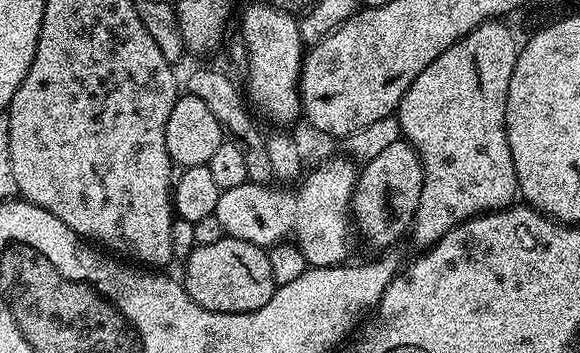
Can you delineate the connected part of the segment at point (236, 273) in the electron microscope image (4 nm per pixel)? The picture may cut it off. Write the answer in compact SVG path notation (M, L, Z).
M225 236L208 246L196 245L183 260L183 283L196 304L212 312L254 312L271 302L274 282L268 251L234 236Z

